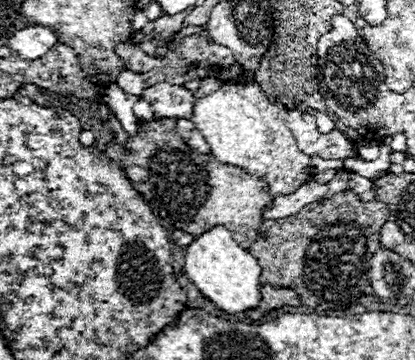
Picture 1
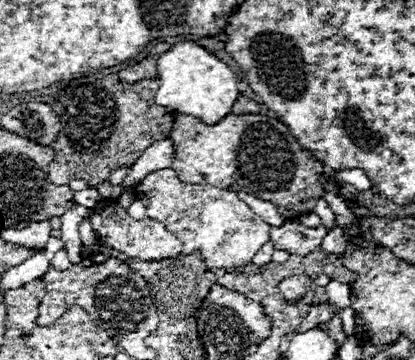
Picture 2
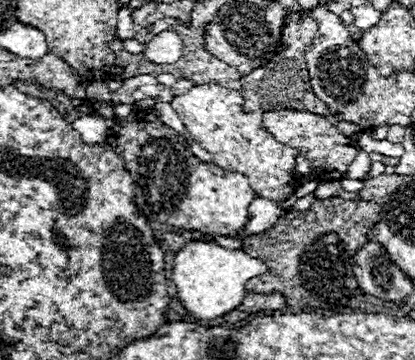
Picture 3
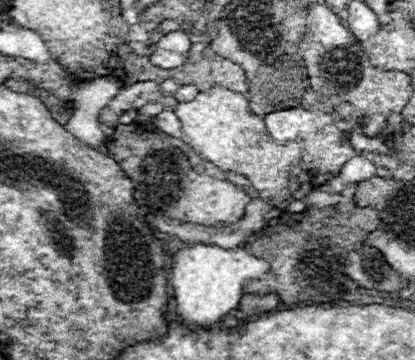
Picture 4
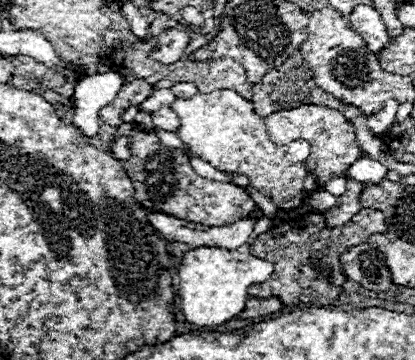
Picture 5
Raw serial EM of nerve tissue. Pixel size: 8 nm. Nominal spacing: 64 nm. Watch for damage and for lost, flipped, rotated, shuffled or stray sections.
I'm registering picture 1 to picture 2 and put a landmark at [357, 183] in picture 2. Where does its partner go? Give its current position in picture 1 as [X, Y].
[90, 135]

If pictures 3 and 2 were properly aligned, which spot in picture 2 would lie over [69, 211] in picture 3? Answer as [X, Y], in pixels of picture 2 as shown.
[347, 102]

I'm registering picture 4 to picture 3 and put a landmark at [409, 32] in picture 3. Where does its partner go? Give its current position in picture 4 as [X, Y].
[407, 35]

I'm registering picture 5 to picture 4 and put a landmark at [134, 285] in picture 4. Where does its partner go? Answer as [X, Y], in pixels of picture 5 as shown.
[138, 285]

